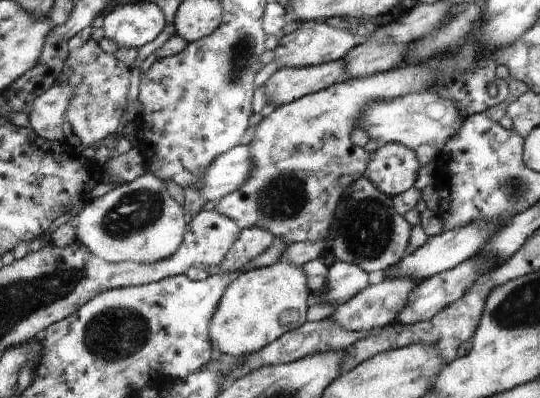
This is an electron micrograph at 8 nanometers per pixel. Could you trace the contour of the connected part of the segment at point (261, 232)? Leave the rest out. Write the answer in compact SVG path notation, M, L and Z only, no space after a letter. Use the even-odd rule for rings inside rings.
M257 227L241 229L237 242L233 244L229 254L221 262L220 273L235 273L237 270L247 269L256 257L265 252L274 242L273 234L265 229Z

